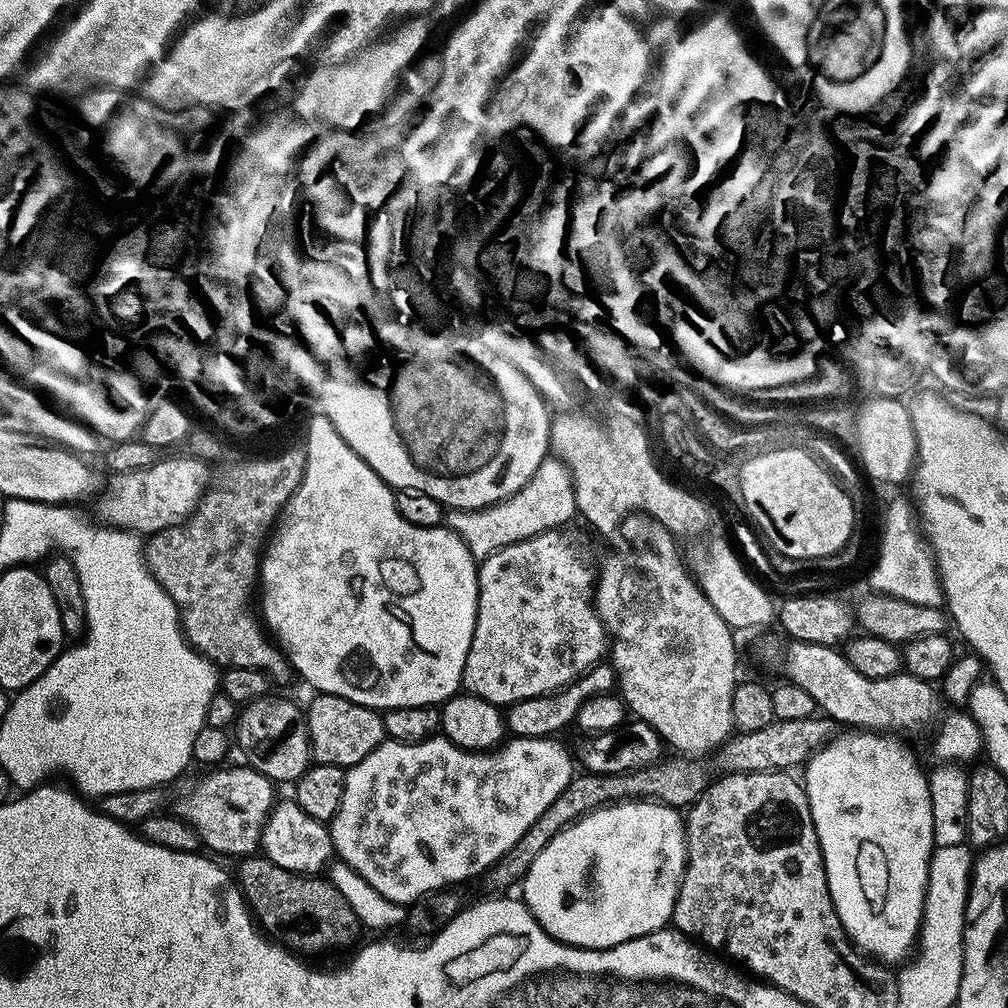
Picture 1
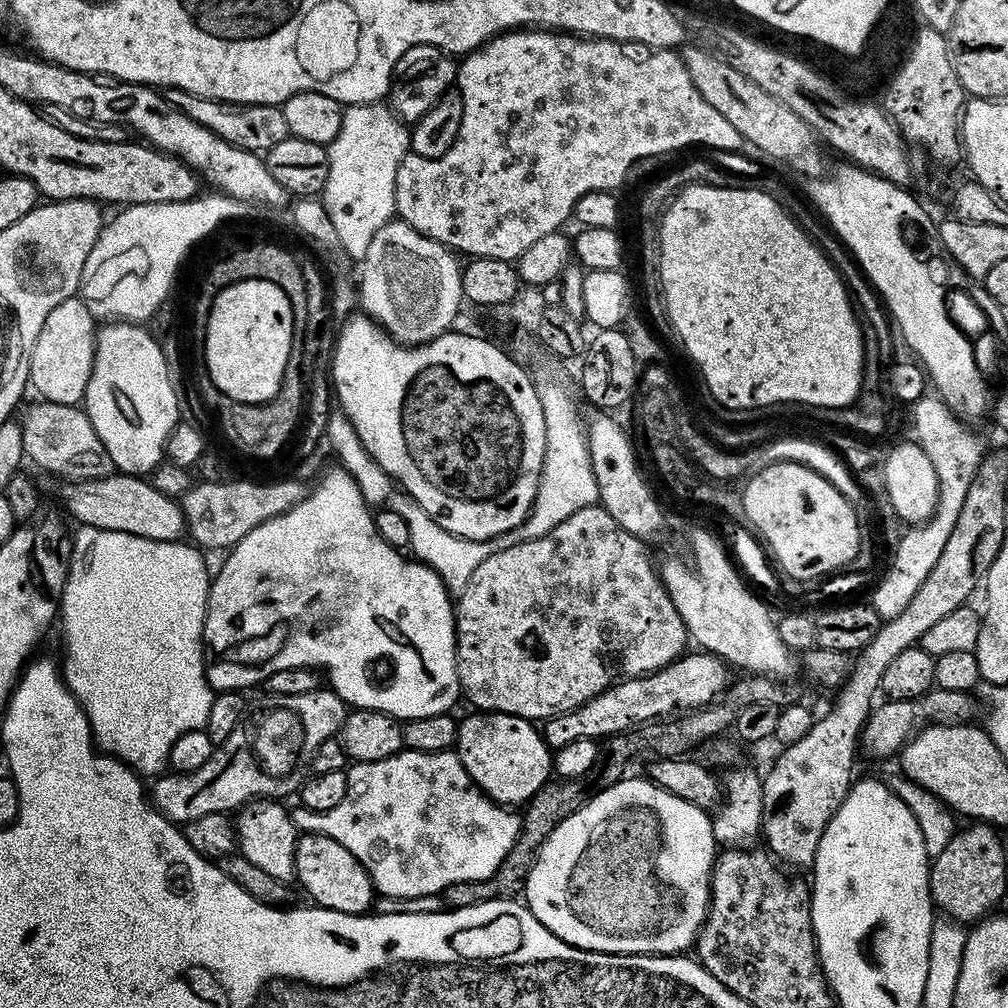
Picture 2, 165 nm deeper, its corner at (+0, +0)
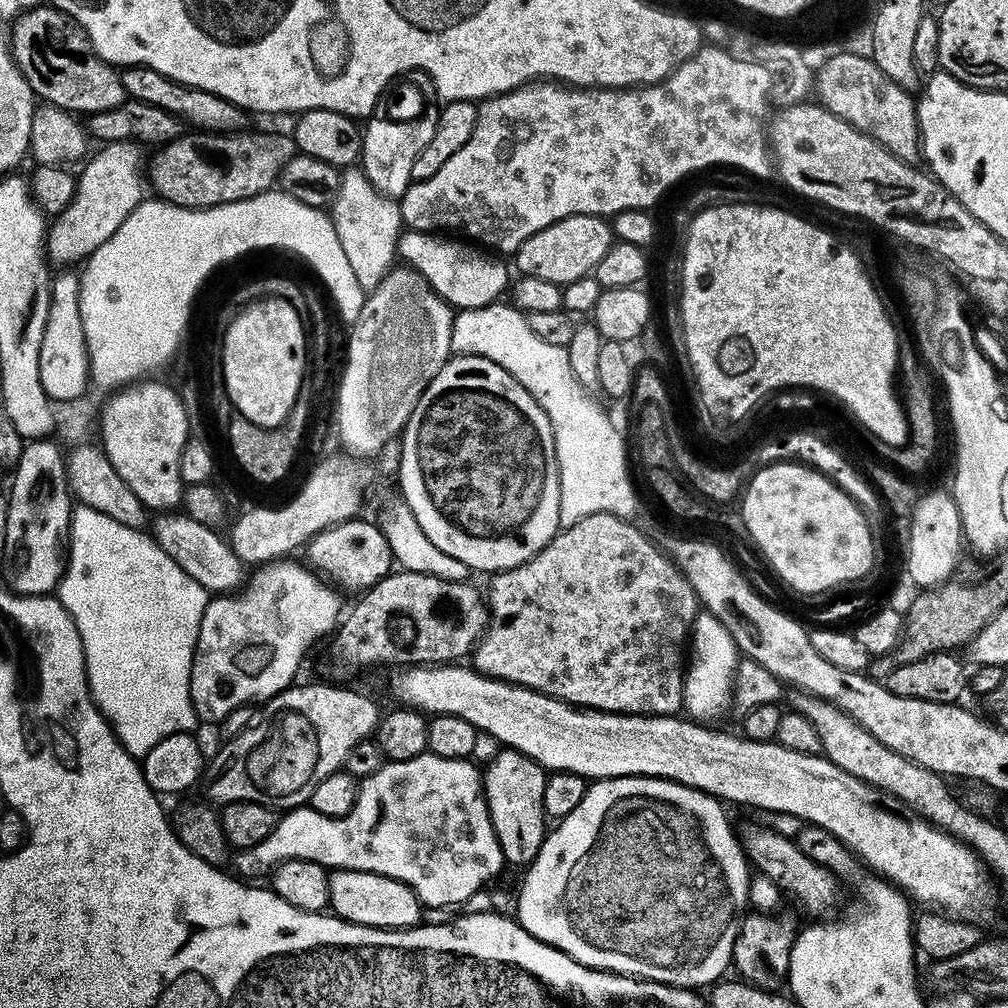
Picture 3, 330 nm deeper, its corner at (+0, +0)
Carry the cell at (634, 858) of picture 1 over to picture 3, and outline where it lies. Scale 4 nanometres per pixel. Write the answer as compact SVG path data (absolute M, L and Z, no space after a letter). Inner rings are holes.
M619 776L613 780L597 780L593 781L583 795L582 801L570 812L568 816L564 816L559 823L555 825L556 829L549 831L545 835L542 846L538 850L538 854L534 858L534 862L529 864L523 873L524 885L520 888L520 901L516 904L515 919L520 921L521 926L534 938L538 938L542 943L554 946L558 950L562 950L567 956L572 956L580 964L585 964L587 968L599 968L616 973L617 976L639 976L641 980L653 980L659 984L669 984L675 988L691 988L693 990L703 989L703 984L712 986L717 983L725 975L724 971L729 971L732 964L732 952L734 942L737 940L737 934L740 932L741 922L747 915L749 909L748 902L748 882L750 879L750 861L744 855L744 850L740 846L737 833L734 828L728 825L728 820L724 817L721 801L715 796L709 796L707 792L700 792L697 788L688 788L685 784L676 784L672 780L664 780L655 776Z

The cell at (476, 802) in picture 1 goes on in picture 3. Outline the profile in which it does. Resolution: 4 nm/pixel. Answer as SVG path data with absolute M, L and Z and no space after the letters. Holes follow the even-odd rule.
M430 751L409 760L388 760L377 772L359 781L360 789L350 814L335 820L318 814L318 810L310 806L285 811L277 819L276 829L265 840L237 855L240 857L236 860L235 871L249 878L258 875L260 868L272 870L288 860L309 860L329 870L362 870L394 878L410 886L421 905L427 907L463 905L464 900L483 889L487 880L498 875L500 867L506 864L488 817L488 806L478 787L478 768L476 772L472 763L471 759L442 758Z

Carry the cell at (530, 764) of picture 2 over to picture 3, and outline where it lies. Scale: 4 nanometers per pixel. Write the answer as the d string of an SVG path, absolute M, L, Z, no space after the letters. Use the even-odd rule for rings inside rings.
M501 747L500 753L482 772L482 795L488 806L488 817L492 820L494 834L509 865L517 864L520 870L527 869L534 862L546 835L544 814L545 769L539 764L516 752L513 748Z

